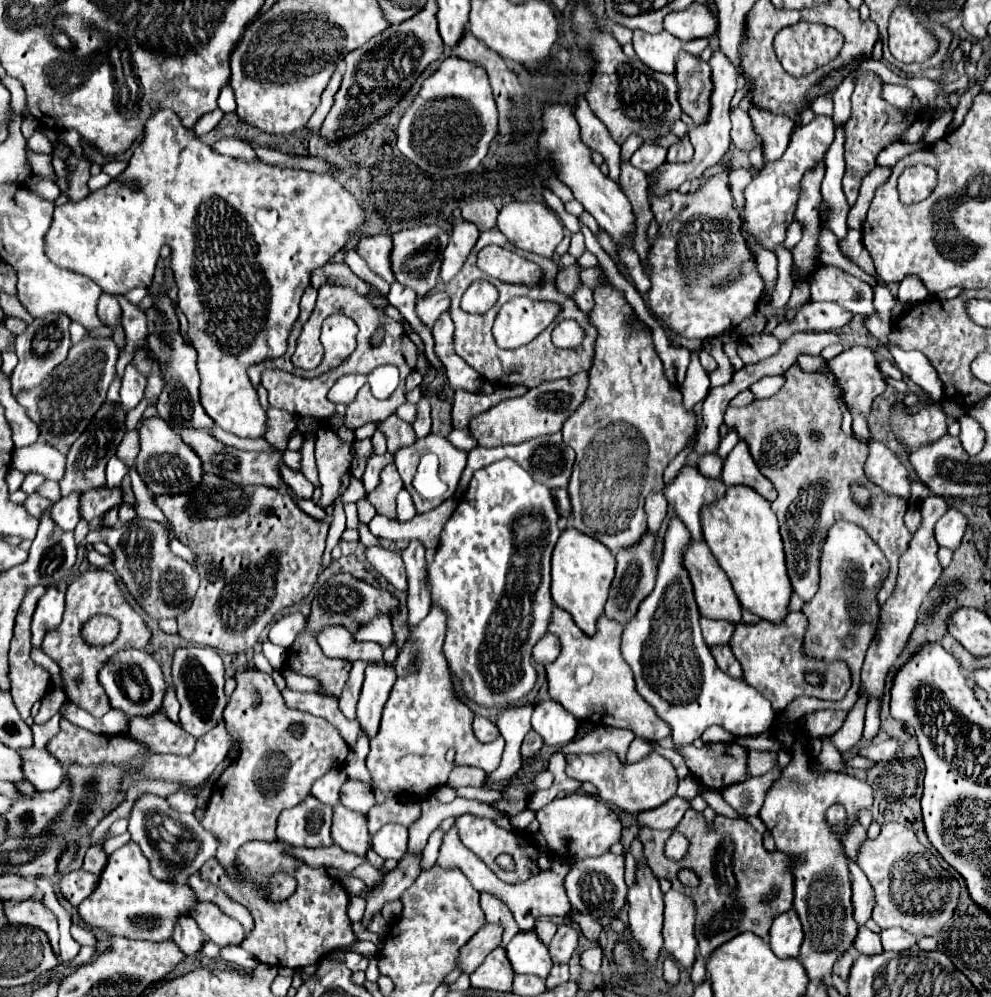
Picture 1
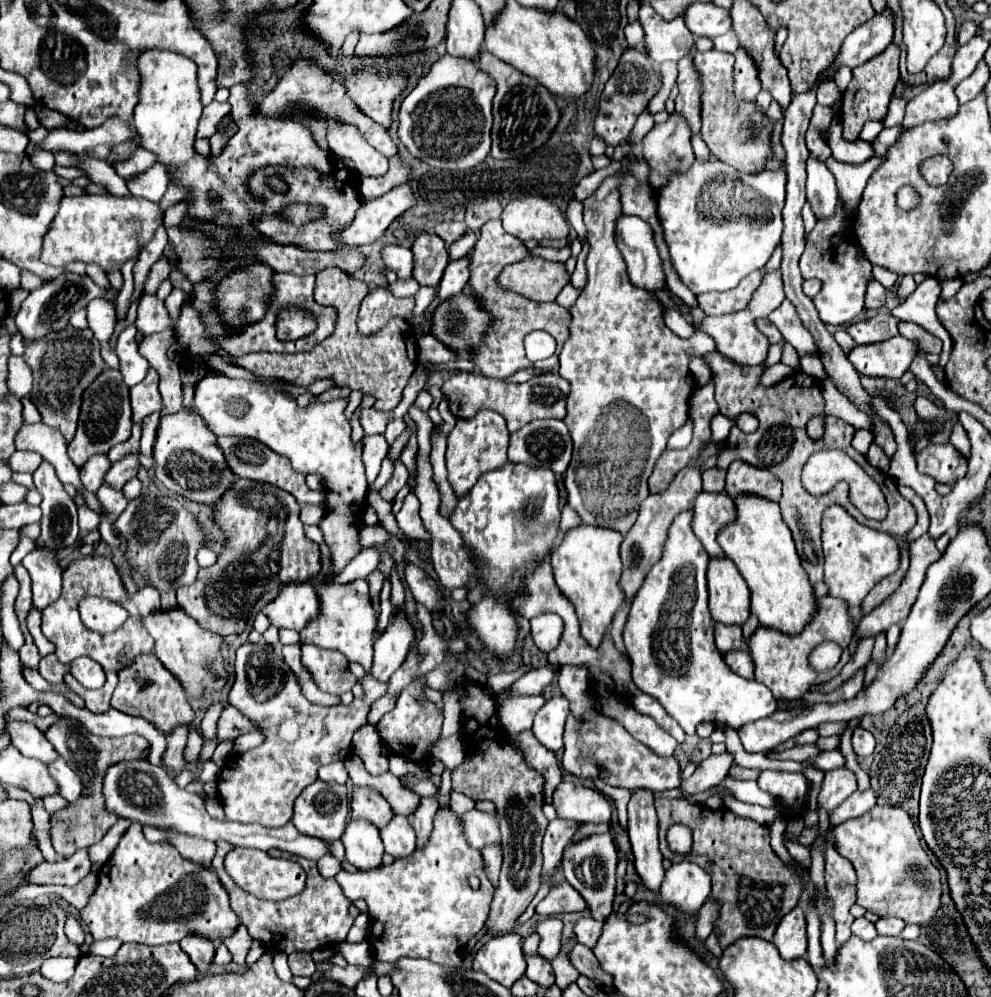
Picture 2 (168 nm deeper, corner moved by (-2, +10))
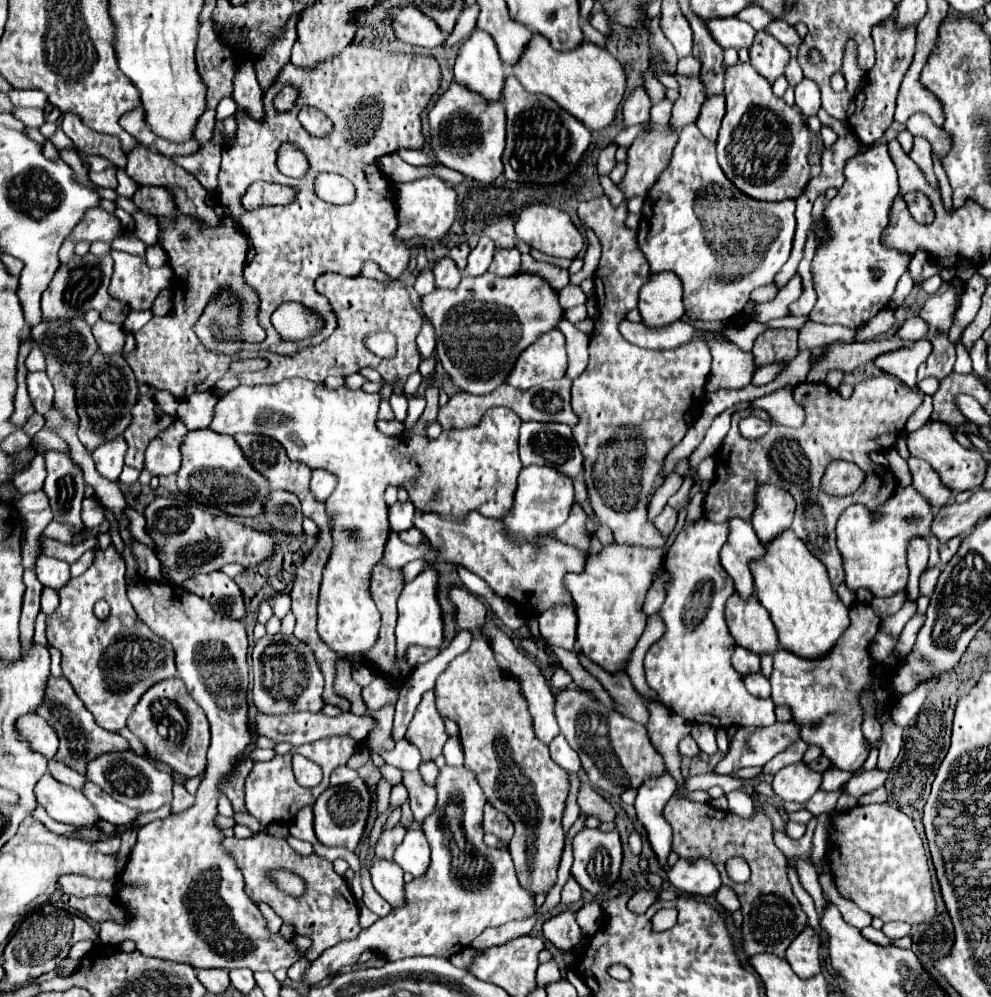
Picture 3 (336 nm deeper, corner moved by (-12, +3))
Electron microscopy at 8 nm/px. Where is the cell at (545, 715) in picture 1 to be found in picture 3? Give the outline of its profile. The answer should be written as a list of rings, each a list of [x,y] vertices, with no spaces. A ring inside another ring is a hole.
[[[563,735],[555,737],[555,741],[549,745],[549,749],[551,749],[551,757],[555,759],[555,763],[559,767],[563,767],[569,773],[579,773],[581,771],[579,755],[567,745],[567,741],[565,741]]]

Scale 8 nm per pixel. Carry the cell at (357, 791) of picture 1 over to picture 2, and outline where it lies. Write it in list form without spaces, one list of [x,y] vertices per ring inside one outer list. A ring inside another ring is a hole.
[[[353,786],[351,818],[363,818],[373,822],[377,828],[383,828],[393,818],[393,810],[375,788]]]

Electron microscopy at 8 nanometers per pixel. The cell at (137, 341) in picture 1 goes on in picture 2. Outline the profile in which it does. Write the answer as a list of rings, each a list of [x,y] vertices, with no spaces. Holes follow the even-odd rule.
[[[141,294],[141,300],[137,304],[137,320],[135,320],[137,332],[141,334],[153,334],[169,328],[169,316],[163,306],[163,302],[157,296]]]

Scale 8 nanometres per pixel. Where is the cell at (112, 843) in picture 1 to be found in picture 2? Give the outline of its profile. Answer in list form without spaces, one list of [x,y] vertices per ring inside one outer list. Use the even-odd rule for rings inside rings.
[[[85,848],[85,850],[77,850],[69,860],[59,860],[55,864],[43,862],[41,866],[37,866],[35,870],[29,872],[29,878],[25,878],[25,882],[75,886],[83,876],[89,874],[91,862],[87,862],[87,860],[89,860],[89,852]]]

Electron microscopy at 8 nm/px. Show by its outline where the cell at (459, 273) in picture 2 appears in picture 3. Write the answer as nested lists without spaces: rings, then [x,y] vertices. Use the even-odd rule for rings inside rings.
[[[481,235],[477,247],[469,253],[469,263],[467,263],[467,269],[463,271],[465,275],[471,275],[471,277],[479,277],[487,271],[487,267],[491,265],[491,259],[495,255],[495,243]]]

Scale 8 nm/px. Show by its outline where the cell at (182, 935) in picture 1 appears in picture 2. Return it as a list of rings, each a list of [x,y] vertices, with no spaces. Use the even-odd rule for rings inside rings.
[[[187,934],[181,940],[181,948],[189,954],[189,958],[197,966],[197,970],[207,970],[209,962],[215,956],[215,944],[205,942],[205,938],[197,938],[197,934]]]

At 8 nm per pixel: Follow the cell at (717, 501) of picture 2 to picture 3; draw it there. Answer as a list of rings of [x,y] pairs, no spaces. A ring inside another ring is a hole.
[[[729,519],[731,533],[721,549],[721,563],[725,571],[733,577],[739,597],[749,599],[753,589],[753,575],[749,565],[765,555],[765,547],[757,539],[751,523],[743,519]]]

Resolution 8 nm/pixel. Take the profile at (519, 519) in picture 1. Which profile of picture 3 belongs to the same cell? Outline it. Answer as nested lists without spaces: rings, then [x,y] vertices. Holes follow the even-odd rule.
[[[537,465],[523,467],[523,471],[519,475],[513,509],[511,509],[511,513],[507,513],[503,523],[515,541],[519,541],[519,543],[533,541],[537,533],[555,531],[559,525],[563,525],[567,521],[573,499],[575,499],[575,493],[573,493],[571,477],[559,473],[551,467],[537,467]]]

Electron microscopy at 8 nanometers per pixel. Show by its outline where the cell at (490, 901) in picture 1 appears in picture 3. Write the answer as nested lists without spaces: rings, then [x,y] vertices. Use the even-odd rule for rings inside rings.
[[[491,803],[485,805],[483,815],[485,815],[485,817],[483,817],[483,831],[501,837],[501,839],[507,843],[507,841],[511,839],[511,835],[513,835],[513,825],[511,825],[509,817],[507,817],[505,813],[495,811]]]

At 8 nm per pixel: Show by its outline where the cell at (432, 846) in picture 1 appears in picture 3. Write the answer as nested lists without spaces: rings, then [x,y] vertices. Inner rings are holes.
[[[459,735],[449,737],[449,741],[445,743],[445,749],[443,749],[443,755],[445,755],[449,765],[461,765],[463,763],[463,747],[459,741]]]

